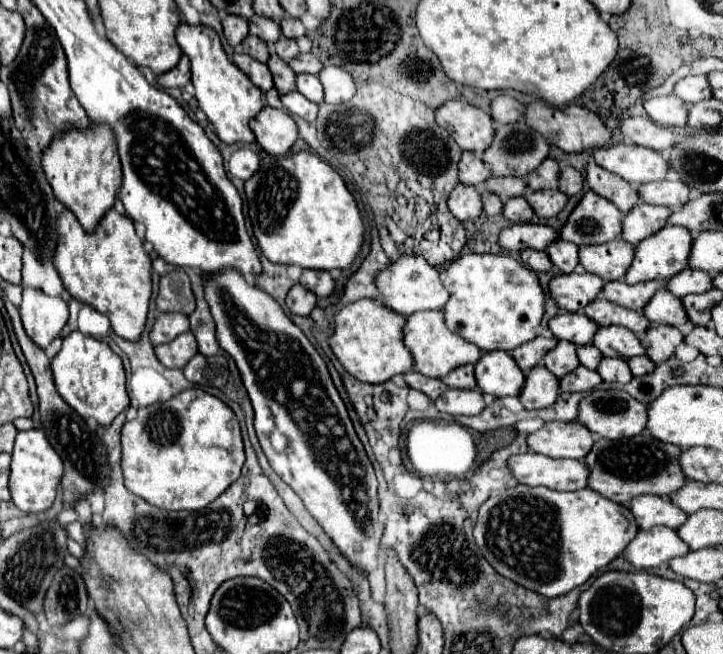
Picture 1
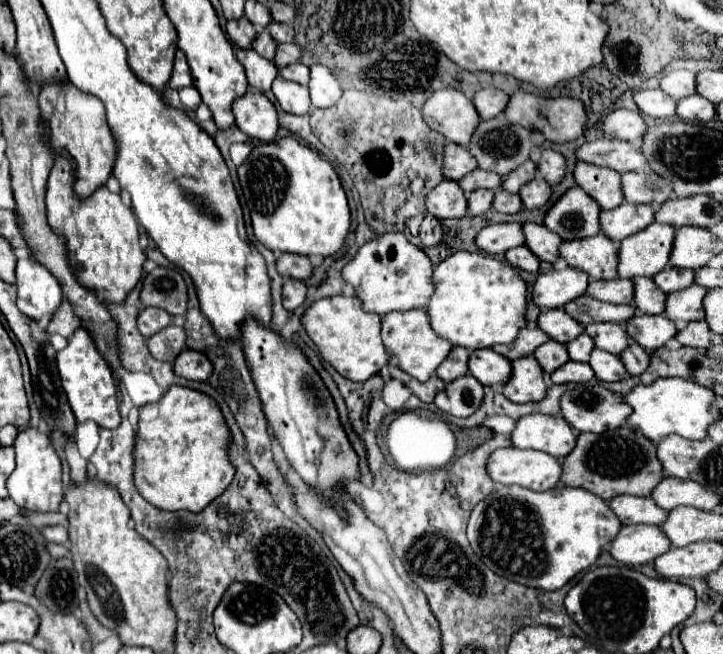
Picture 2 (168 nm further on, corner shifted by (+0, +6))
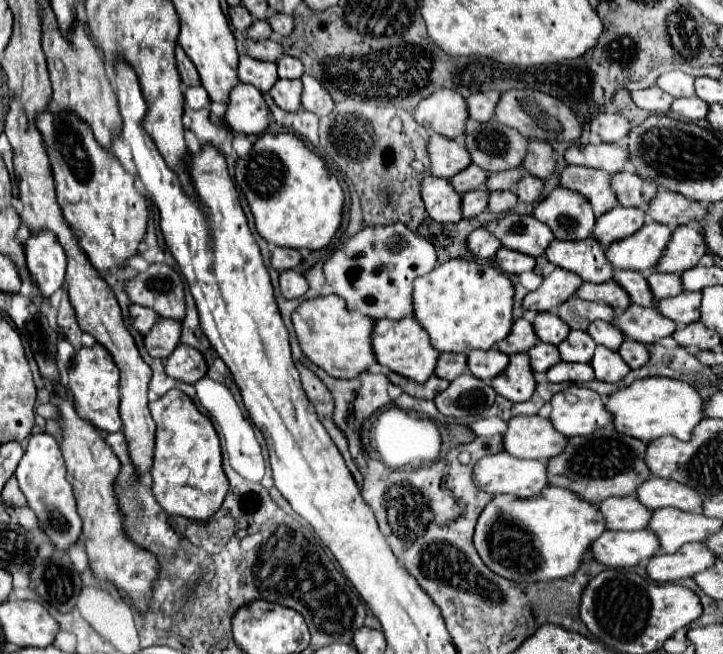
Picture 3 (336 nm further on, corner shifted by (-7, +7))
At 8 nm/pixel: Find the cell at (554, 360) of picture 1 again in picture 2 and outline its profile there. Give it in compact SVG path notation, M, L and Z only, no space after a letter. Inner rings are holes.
M547 341L547 343L539 345L535 349L533 357L537 359L537 363L541 365L541 369L545 373L555 371L555 369L559 369L559 365L565 365L569 361L565 347L561 343L557 343L557 341Z

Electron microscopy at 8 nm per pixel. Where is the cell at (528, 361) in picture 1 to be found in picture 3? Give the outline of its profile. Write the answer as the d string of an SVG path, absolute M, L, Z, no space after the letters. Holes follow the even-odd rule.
M524 318L516 320L514 326L512 326L512 332L506 340L498 342L498 348L512 356L512 354L518 354L518 352L528 352L534 344L538 342L538 336L534 332L534 326L530 322L526 322Z

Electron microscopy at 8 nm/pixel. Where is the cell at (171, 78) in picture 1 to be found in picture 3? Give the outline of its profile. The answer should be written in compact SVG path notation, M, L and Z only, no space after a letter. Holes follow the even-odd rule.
M180 46L176 48L176 62L178 62L178 72L180 72L180 78L182 78L182 84L184 86L198 86L200 76L196 72L194 64L190 62L190 58L186 56L186 52Z

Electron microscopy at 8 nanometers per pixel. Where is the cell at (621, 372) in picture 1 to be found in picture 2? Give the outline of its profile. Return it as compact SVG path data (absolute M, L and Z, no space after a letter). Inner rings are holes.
M593 349L589 359L591 369L599 381L621 381L627 375L627 369L621 365L619 355L607 353L603 349Z

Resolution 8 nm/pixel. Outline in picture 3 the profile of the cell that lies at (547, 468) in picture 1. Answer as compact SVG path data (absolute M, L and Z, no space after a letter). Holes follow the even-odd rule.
M508 452L490 454L474 466L474 480L488 494L516 494L532 498L548 486L546 462L522 460Z

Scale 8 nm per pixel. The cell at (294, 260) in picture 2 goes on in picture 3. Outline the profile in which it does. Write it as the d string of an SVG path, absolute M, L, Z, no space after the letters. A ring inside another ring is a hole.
M274 248L272 250L272 266L278 272L294 270L300 264L302 264L302 256L300 256L298 250L294 250L294 248Z

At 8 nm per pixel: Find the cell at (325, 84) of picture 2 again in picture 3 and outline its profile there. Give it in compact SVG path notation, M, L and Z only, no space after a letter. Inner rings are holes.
M304 74L300 80L304 82L302 106L318 116L328 116L334 110L334 100L330 100L330 94L326 92L326 88L322 88L322 84L314 80L314 76Z

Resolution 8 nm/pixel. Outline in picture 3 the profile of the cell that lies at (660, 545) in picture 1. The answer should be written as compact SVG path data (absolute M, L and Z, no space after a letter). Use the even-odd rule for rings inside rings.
M606 530L590 548L592 556L600 564L608 564L610 568L632 568L638 562L650 560L658 554L658 540L654 540L652 532L636 530L636 532L610 532Z

